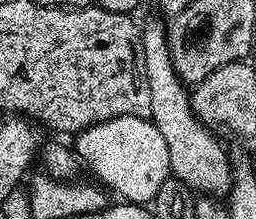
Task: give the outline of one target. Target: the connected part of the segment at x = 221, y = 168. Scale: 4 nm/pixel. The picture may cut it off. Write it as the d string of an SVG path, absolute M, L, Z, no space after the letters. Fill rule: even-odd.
M157 24L141 34L141 49L145 59L147 86L151 86L151 114L148 119L163 134L167 142L167 158L172 179L183 182L195 194L225 198L233 185L233 165L230 153L216 140L214 133L197 119L193 112L190 89L173 69L169 37L166 29Z

